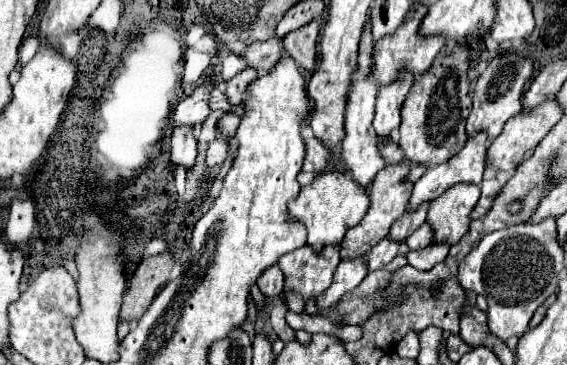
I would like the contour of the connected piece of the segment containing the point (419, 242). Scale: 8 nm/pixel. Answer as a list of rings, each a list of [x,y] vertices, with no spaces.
[[[423,224],[415,234],[411,234],[411,238],[407,240],[407,246],[409,248],[425,248],[431,244],[431,240],[433,240],[431,228],[427,224]]]

